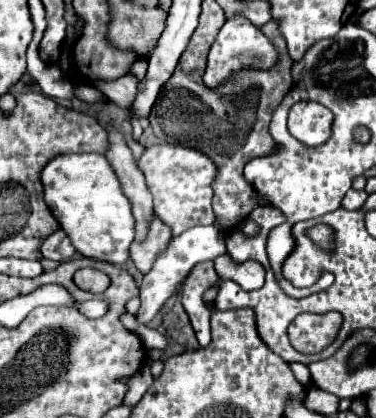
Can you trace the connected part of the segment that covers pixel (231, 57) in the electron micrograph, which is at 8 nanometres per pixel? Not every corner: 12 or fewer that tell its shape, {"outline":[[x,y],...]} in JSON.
{"outline":[[244,17],[224,23],[204,85],[218,89],[244,69],[269,70],[274,43]]}

